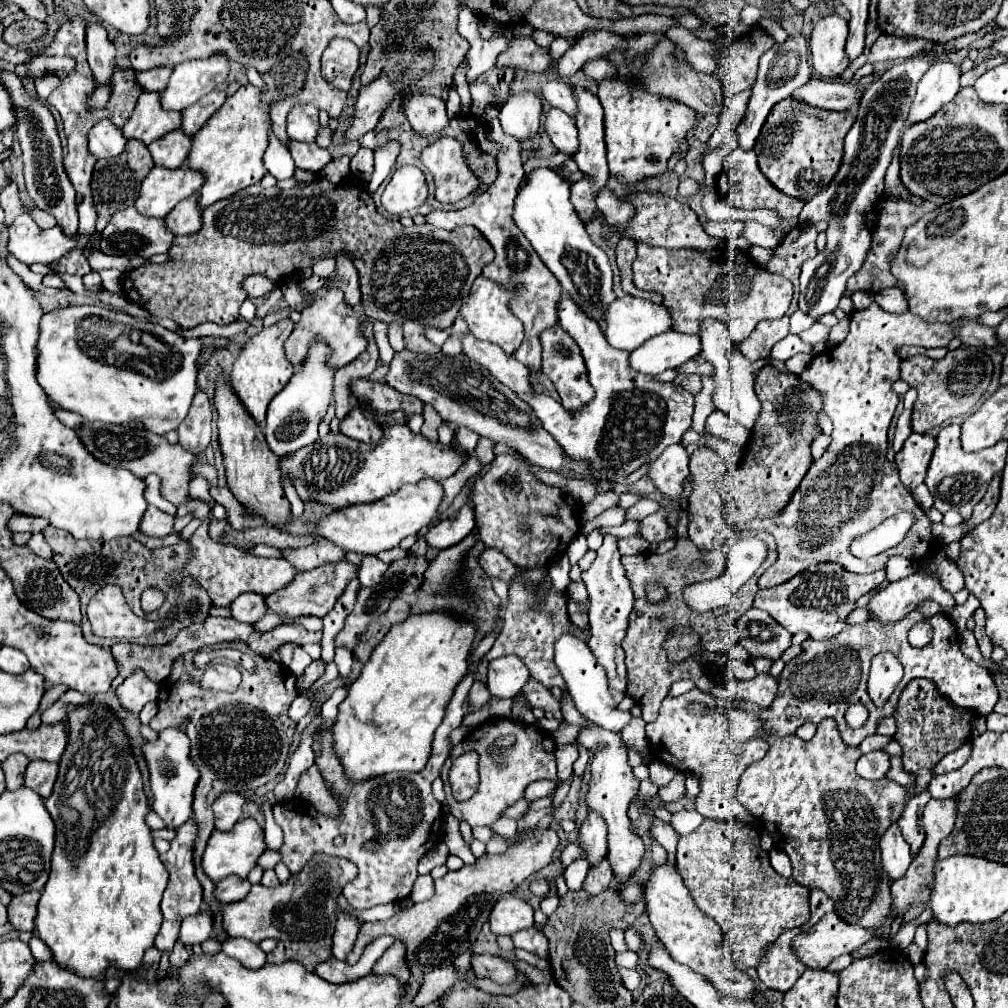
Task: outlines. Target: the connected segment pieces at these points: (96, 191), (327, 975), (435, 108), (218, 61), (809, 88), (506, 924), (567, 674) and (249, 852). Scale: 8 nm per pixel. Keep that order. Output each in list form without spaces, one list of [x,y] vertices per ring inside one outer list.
[[[128,140],[126,154],[120,154],[116,160],[110,160],[110,164],[104,160],[96,162],[94,176],[92,176],[92,194],[94,194],[94,204],[98,210],[98,220],[96,220],[98,232],[102,232],[102,228],[108,224],[108,220],[112,218],[114,212],[134,204],[138,190],[140,190],[140,182],[146,178],[146,174],[150,172],[152,166],[154,164],[152,164],[148,146],[140,144],[140,140]]]
[[[380,936],[380,940],[374,940],[374,942],[366,948],[366,952],[364,952],[364,956],[360,958],[358,964],[348,966],[348,962],[340,962],[340,960],[330,958],[330,960],[326,960],[326,962],[320,962],[314,972],[316,972],[320,978],[324,978],[324,980],[328,980],[328,982],[332,982],[332,984],[342,984],[342,982],[350,982],[350,980],[362,978],[362,976],[366,976],[366,974],[372,972],[372,966],[376,964],[376,960],[378,960],[378,958],[382,956],[382,952],[384,952],[388,946],[392,946],[392,944],[394,944],[394,940],[392,940],[390,936]]]
[[[410,94],[404,100],[404,114],[408,116],[408,122],[412,124],[412,128],[426,136],[442,130],[448,124],[446,106],[436,96]]]
[[[208,56],[176,64],[168,86],[162,92],[162,106],[166,110],[184,110],[220,86],[228,72],[228,56]]]
[[[810,78],[808,84],[796,88],[796,92],[790,98],[804,104],[812,104],[822,110],[856,110],[862,92],[854,84],[842,80]]]
[[[516,896],[500,898],[490,914],[490,930],[498,934],[514,934],[524,928],[532,928],[534,910],[532,906]]]
[[[564,634],[558,642],[556,642],[556,652],[554,652],[554,662],[562,674],[562,678],[566,680],[568,692],[576,704],[576,708],[594,724],[598,724],[600,728],[606,728],[610,732],[622,732],[624,726],[630,722],[630,712],[622,712],[618,710],[618,704],[614,702],[614,698],[608,694],[606,690],[606,672],[604,668],[600,668],[600,664],[596,662],[596,658],[592,656],[590,648],[586,642],[574,638],[572,634]]]
[[[244,818],[244,820],[238,820],[234,824],[234,828],[228,832],[220,832],[220,830],[212,832],[212,836],[206,844],[204,856],[202,856],[202,868],[214,882],[220,882],[222,878],[226,878],[230,874],[246,878],[248,872],[256,866],[256,862],[264,850],[266,850],[264,830],[260,828],[260,824],[254,818]]]

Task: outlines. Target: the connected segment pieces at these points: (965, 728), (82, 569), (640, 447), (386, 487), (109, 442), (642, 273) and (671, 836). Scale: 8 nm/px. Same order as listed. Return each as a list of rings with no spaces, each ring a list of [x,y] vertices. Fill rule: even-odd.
[[[924,678],[910,680],[908,686],[900,694],[898,708],[894,712],[894,718],[898,722],[898,730],[894,734],[894,740],[902,747],[902,764],[906,772],[914,772],[918,776],[914,792],[908,792],[908,796],[914,796],[922,792],[930,782],[930,768],[948,752],[958,750],[966,742],[970,742],[972,732],[972,720],[968,720],[968,712],[972,712],[972,720],[976,718],[976,712],[970,708],[954,708],[936,692],[936,684]]]
[[[52,526],[44,528],[44,538],[48,540],[50,548],[54,550],[52,560],[58,564],[64,580],[68,580],[68,584],[76,590],[76,594],[82,600],[82,608],[88,606],[90,598],[104,586],[104,584],[120,584],[124,598],[128,600],[128,606],[132,608],[132,612],[136,612],[136,616],[144,616],[148,618],[148,614],[140,608],[140,594],[148,588],[148,586],[156,586],[162,588],[168,594],[168,602],[166,608],[158,610],[158,618],[166,616],[172,610],[172,600],[180,600],[182,606],[182,614],[176,616],[176,624],[168,624],[168,628],[160,628],[158,632],[152,632],[152,636],[144,636],[142,644],[144,646],[164,646],[168,642],[172,642],[176,638],[176,634],[188,626],[190,622],[198,622],[200,620],[200,612],[198,616],[186,616],[186,606],[190,600],[198,600],[202,604],[210,604],[208,594],[204,592],[204,588],[198,584],[198,580],[192,580],[192,576],[184,576],[180,580],[180,596],[176,596],[176,592],[172,592],[172,588],[168,586],[168,576],[182,572],[190,560],[190,544],[188,540],[168,546],[168,548],[160,548],[160,550],[148,550],[144,544],[140,544],[138,540],[132,538],[120,538],[120,540],[112,540],[112,542],[100,542],[100,540],[86,540],[86,542],[78,542],[74,540],[74,536],[70,532],[64,530],[56,530]]]
[[[562,294],[558,320],[582,350],[588,378],[590,382],[596,382],[596,396],[576,412],[564,412],[564,406],[546,394],[520,394],[520,398],[534,408],[534,414],[564,448],[566,456],[588,460],[598,480],[624,482],[626,476],[638,470],[642,464],[656,460],[666,446],[680,442],[682,434],[692,424],[694,398],[688,390],[674,382],[658,382],[652,376],[636,372],[628,364],[630,352],[612,348],[604,332],[600,332],[600,326],[582,314],[568,294]]]
[[[406,422],[384,428],[384,436],[378,444],[364,444],[344,434],[328,434],[324,440],[300,448],[280,460],[282,474],[294,476],[298,496],[308,500],[326,502],[332,508],[344,508],[358,502],[374,502],[392,492],[398,492],[404,484],[416,484],[424,478],[444,480],[452,476],[468,456],[456,452],[452,446],[444,446],[440,440],[432,442],[422,434],[414,434]]]
[[[86,422],[78,430],[82,442],[86,448],[102,462],[126,468],[138,478],[146,478],[148,474],[158,474],[162,480],[162,494],[168,498],[172,504],[180,506],[188,500],[188,482],[190,482],[190,472],[194,464],[198,462],[198,456],[180,448],[178,444],[170,444],[166,436],[148,432],[148,430],[132,430],[126,426],[116,426],[116,424],[100,424],[100,422]]]
[[[636,242],[638,256],[632,264],[634,272],[634,284],[640,290],[648,292],[660,292],[664,296],[664,304],[670,310],[674,324],[672,330],[684,332],[684,334],[698,334],[700,322],[704,318],[718,318],[724,324],[728,324],[730,336],[734,342],[742,342],[758,322],[762,320],[774,320],[782,318],[790,306],[792,300],[792,284],[782,278],[780,274],[772,274],[758,266],[754,260],[750,260],[742,250],[736,248],[714,248],[714,250],[694,250],[694,248],[680,248],[680,250],[668,250],[668,248],[654,248],[644,242]]]
[[[654,816],[652,822],[650,822],[650,832],[652,832],[652,838],[658,840],[660,846],[668,852],[666,862],[668,862],[668,864],[674,864],[674,862],[676,862],[676,844],[678,844],[678,840],[680,840],[680,834],[678,834],[670,824],[658,820],[656,816]]]

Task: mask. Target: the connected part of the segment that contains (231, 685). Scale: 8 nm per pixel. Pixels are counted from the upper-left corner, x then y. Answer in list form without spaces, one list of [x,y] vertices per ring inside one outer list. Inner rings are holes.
[[[212,664],[208,670],[204,670],[199,684],[204,690],[234,692],[236,686],[240,686],[240,680],[242,680],[242,674],[236,666],[228,666],[228,664],[214,666]]]

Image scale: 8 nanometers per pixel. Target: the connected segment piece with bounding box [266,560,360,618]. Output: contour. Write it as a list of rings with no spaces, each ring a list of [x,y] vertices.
[[[340,560],[340,562],[334,562],[334,564],[324,564],[324,566],[318,566],[314,570],[306,570],[306,572],[298,572],[294,576],[294,580],[282,588],[280,592],[274,592],[272,596],[266,596],[266,602],[270,606],[272,612],[276,614],[288,614],[288,616],[308,616],[308,614],[314,614],[314,616],[326,616],[336,600],[340,598],[340,594],[344,592],[344,588],[348,586],[348,582],[356,580],[358,578],[358,566],[348,562],[348,560]]]

